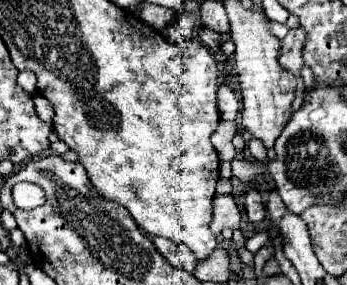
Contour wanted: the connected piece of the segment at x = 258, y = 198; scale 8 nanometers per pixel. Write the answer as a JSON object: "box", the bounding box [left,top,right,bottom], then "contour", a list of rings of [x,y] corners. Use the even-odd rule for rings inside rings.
{"box":[241,190,267,222],"contour":[[[249,190],[247,194],[241,196],[241,202],[245,204],[245,210],[247,210],[247,216],[251,222],[263,222],[265,216],[267,216],[267,210],[265,206],[265,199],[263,194],[259,190]]]}

